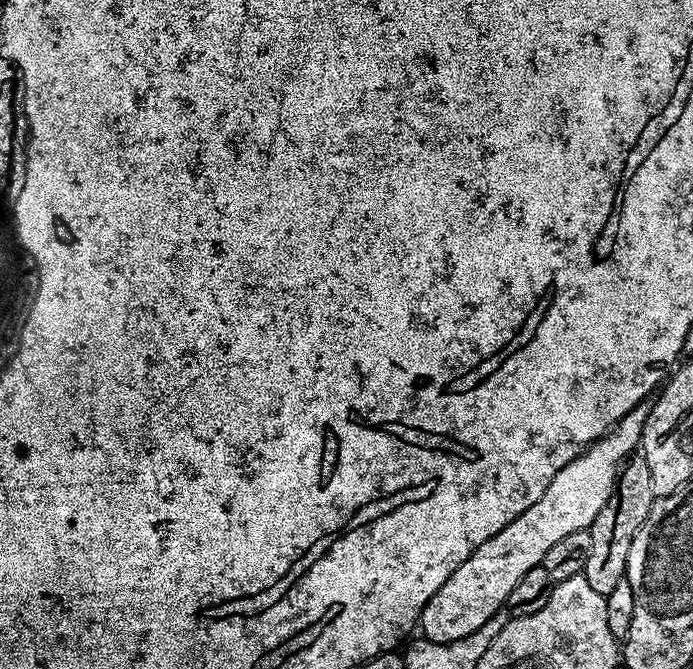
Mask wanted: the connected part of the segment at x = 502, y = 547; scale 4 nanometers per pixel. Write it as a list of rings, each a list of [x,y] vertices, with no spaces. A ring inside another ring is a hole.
[[[647,407],[630,410],[630,414],[623,416],[599,440],[592,441],[565,468],[558,470],[550,486],[546,486],[546,494],[542,494],[530,510],[514,518],[514,522],[494,534],[494,538],[482,542],[482,546],[446,578],[442,590],[424,607],[419,623],[419,627],[424,628],[423,639],[447,644],[478,630],[478,626],[507,605],[510,590],[518,586],[518,578],[522,578],[526,570],[541,567],[546,550],[550,550],[554,542],[562,542],[566,534],[591,529],[594,518],[598,518],[602,506],[612,497],[622,465],[641,447],[647,418]]]

